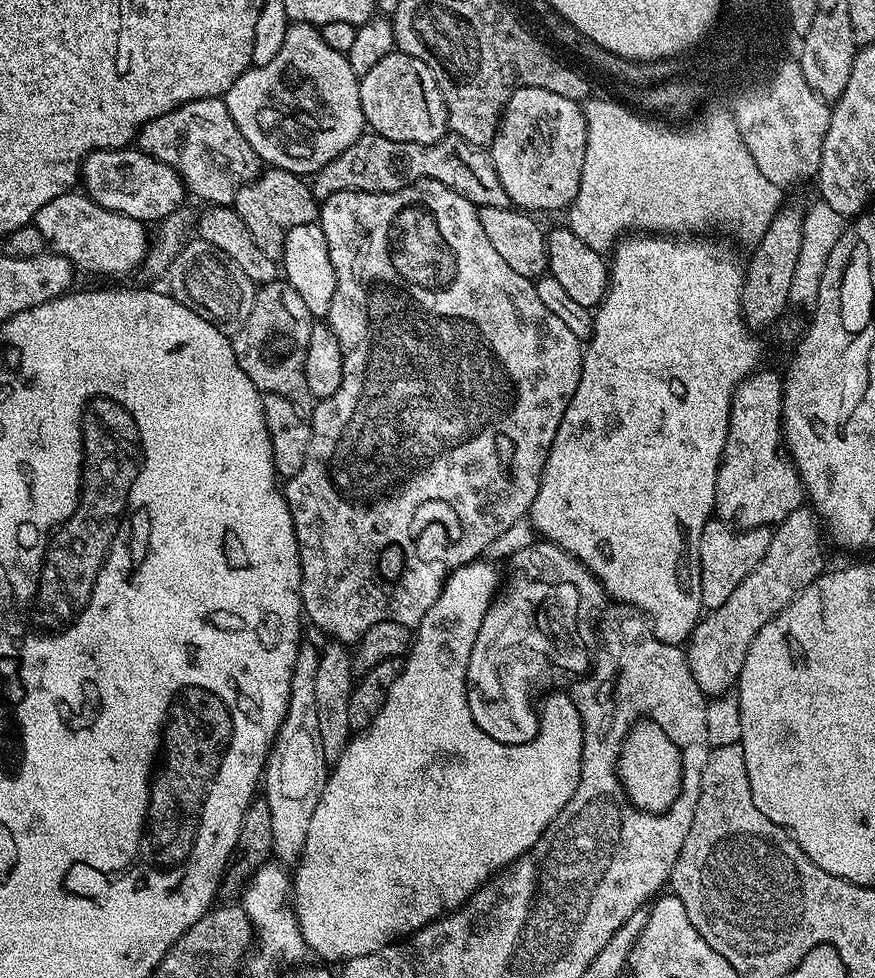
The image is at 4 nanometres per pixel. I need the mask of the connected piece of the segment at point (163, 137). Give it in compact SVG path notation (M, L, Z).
M211 96L205 100L192 100L172 112L162 114L140 127L138 147L150 153L155 160L171 166L184 179L185 189L209 205L231 205L240 189L256 179L262 171L260 156L242 138L242 130L234 126L230 110L223 99Z

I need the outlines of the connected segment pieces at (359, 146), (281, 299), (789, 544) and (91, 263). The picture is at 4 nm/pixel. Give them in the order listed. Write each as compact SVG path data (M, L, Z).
M365 131L350 147L342 150L338 158L326 162L320 171L311 177L312 196L318 202L339 192L393 192L419 180L442 182L454 194L462 194L477 209L506 208L510 201L491 155L483 147L466 142L460 136L449 135L437 144L394 142L382 138L376 132Z
M277 278L257 287L250 318L244 323L244 328L231 337L236 361L246 378L250 378L261 393L282 394L286 402L293 404L294 410L305 418L311 417L318 403L316 397L308 393L304 373L313 323L314 317L310 310L306 310L306 302L302 302L298 290L294 290L287 280Z
M802 506L791 512L775 529L763 562L742 578L742 586L738 586L722 606L701 615L686 641L686 655L690 674L694 674L694 682L698 682L705 697L723 697L737 687L742 662L746 662L746 650L750 650L750 642L754 642L758 630L826 571L826 536L820 533L820 526L821 517L811 507Z
M83 191L63 192L58 198L46 202L38 210L35 221L36 229L42 234L45 245L59 256L66 257L77 269L85 268L88 272L101 272L104 276L120 276L123 272L139 269L144 259L150 255L150 232L147 232L145 221L126 218L114 210L106 210L94 203Z

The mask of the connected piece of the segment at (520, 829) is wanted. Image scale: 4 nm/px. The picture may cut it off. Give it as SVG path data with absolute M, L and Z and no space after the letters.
M481 558L470 564L463 564L448 577L439 598L426 610L420 623L415 625L414 639L410 651L404 660L404 669L396 681L390 686L384 704L371 717L372 725L364 733L353 735L349 739L346 750L331 765L328 781L322 790L322 798L318 806L314 806L314 815L310 817L310 831L306 833L306 846L294 868L292 876L292 894L290 903L296 912L298 926L302 930L302 938L308 948L321 956L321 961L340 960L347 962L354 958L362 958L362 954L374 954L388 944L411 936L413 932L426 927L431 920L456 911L466 904L491 876L514 863L522 854L526 854L542 838L542 834L552 825L554 818L574 798L574 790L580 781L582 770L582 750L584 749L584 727L582 718L574 706L571 695L564 690L552 690L545 698L544 705L539 705L539 728L532 741L524 745L503 745L484 734L475 725L467 706L467 663L478 635L478 628L497 595L495 563Z

